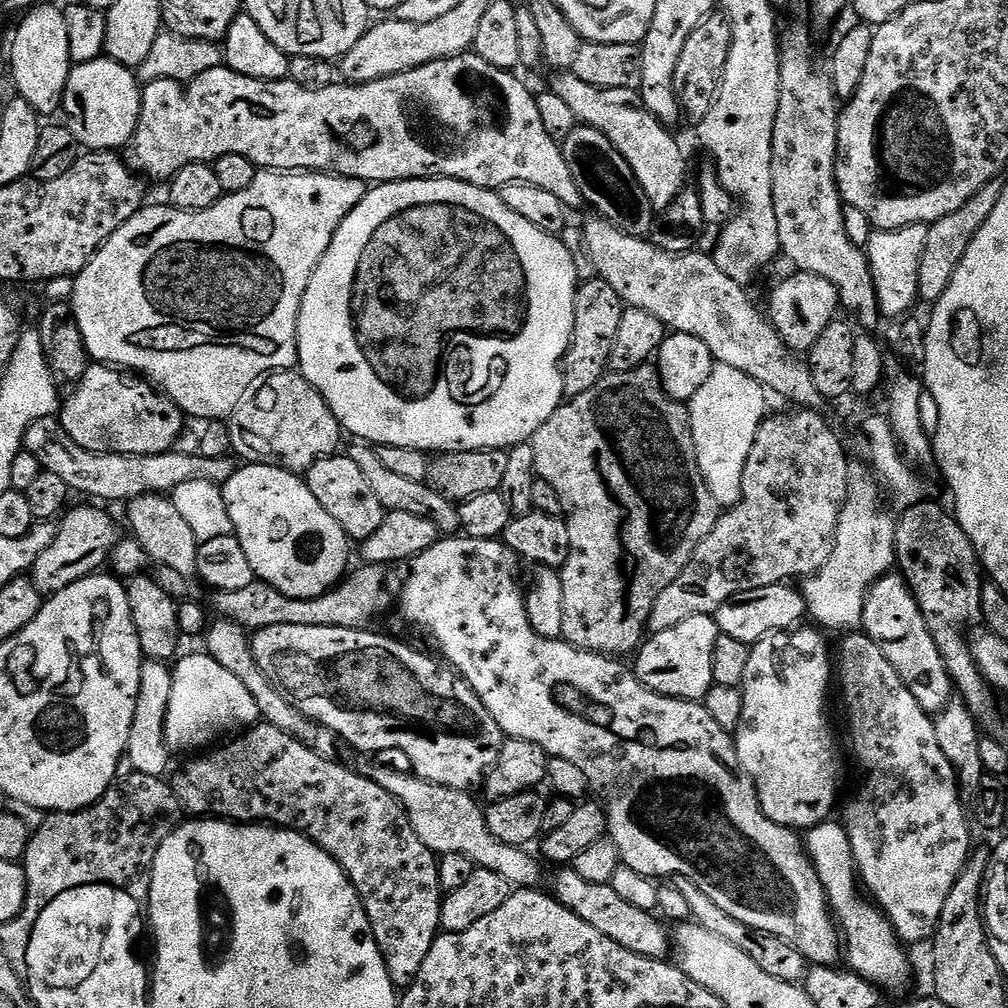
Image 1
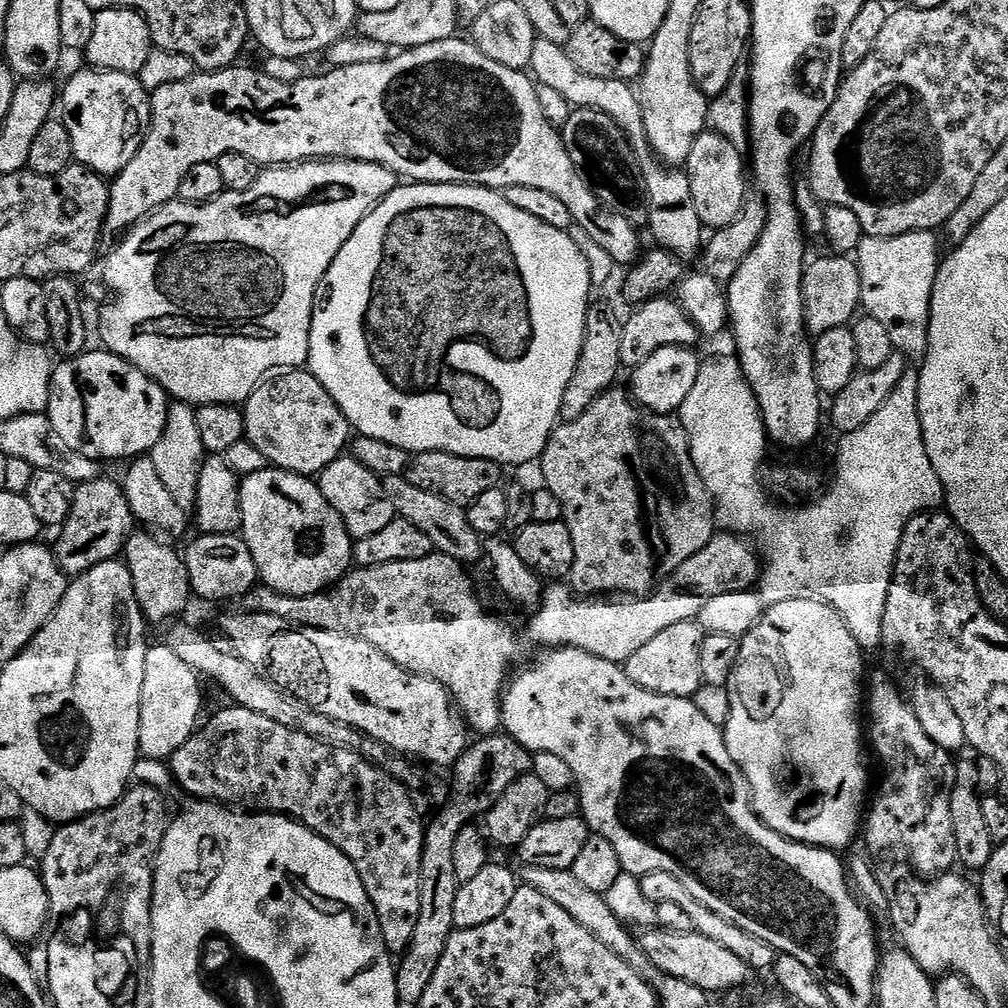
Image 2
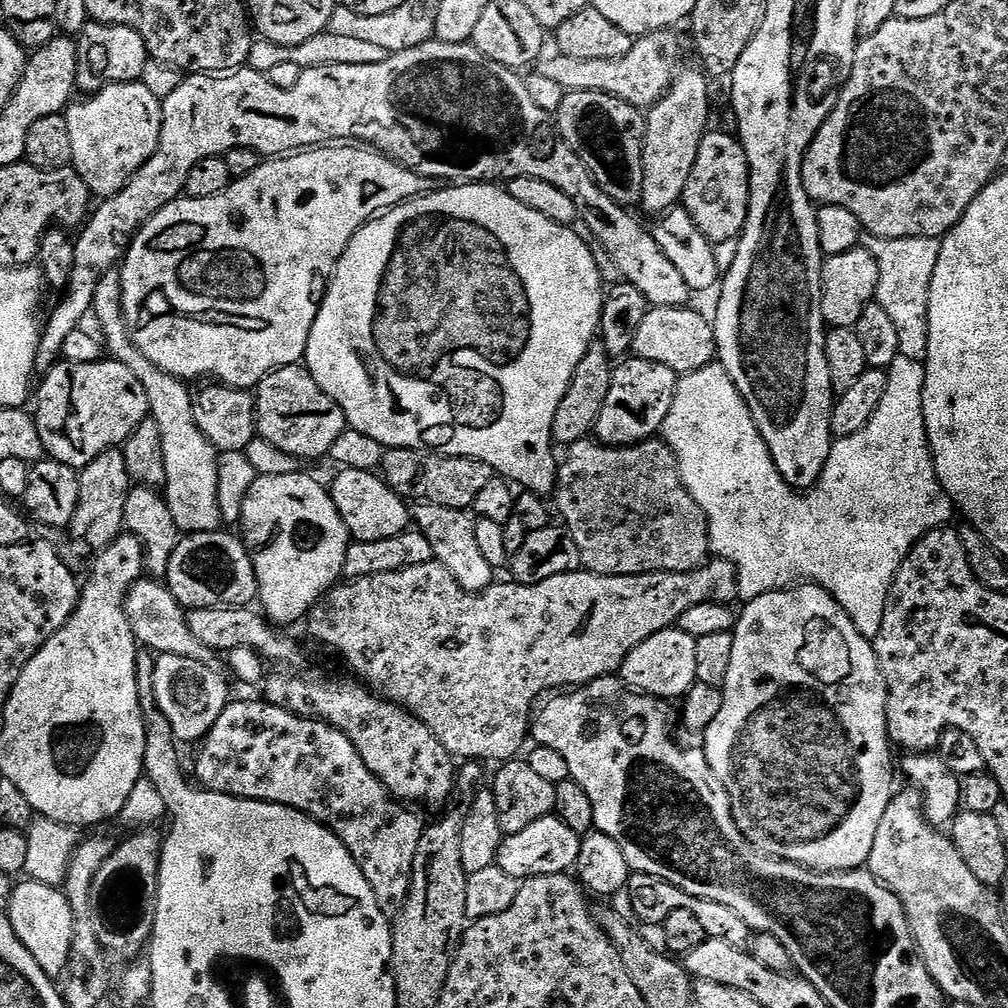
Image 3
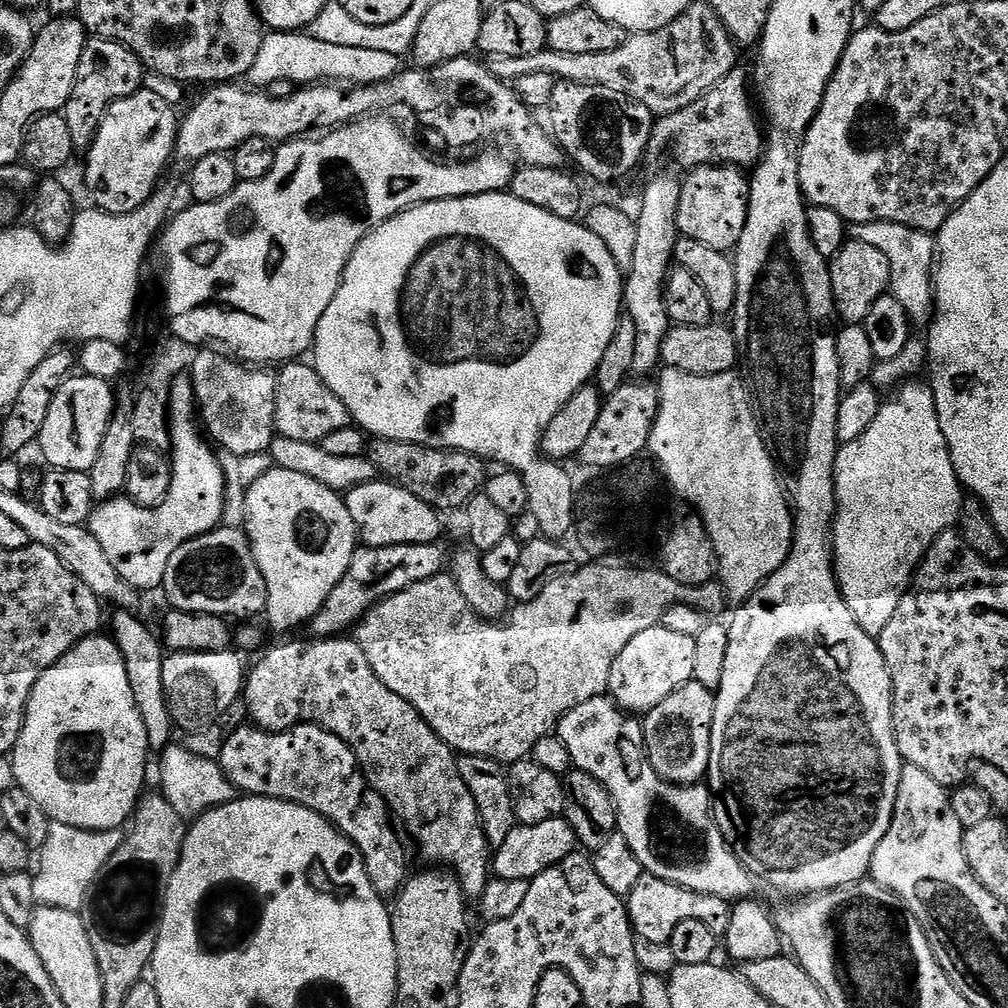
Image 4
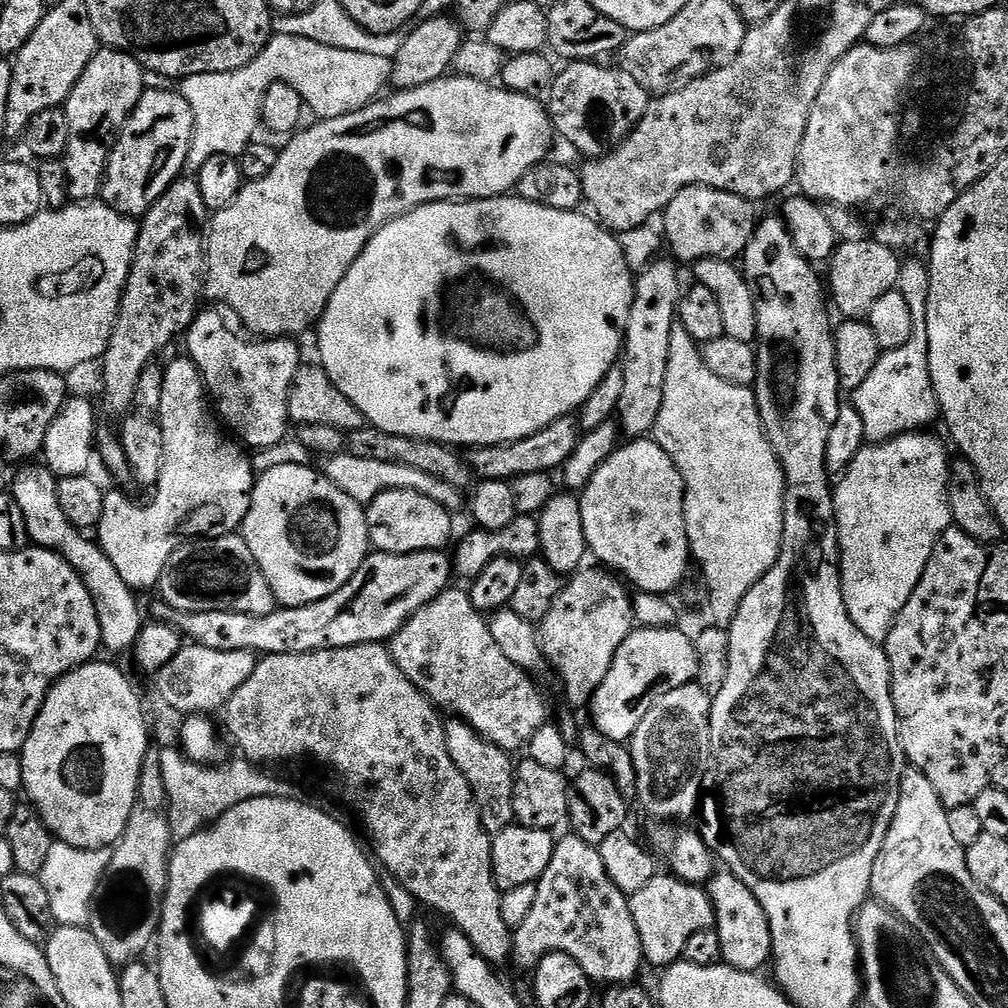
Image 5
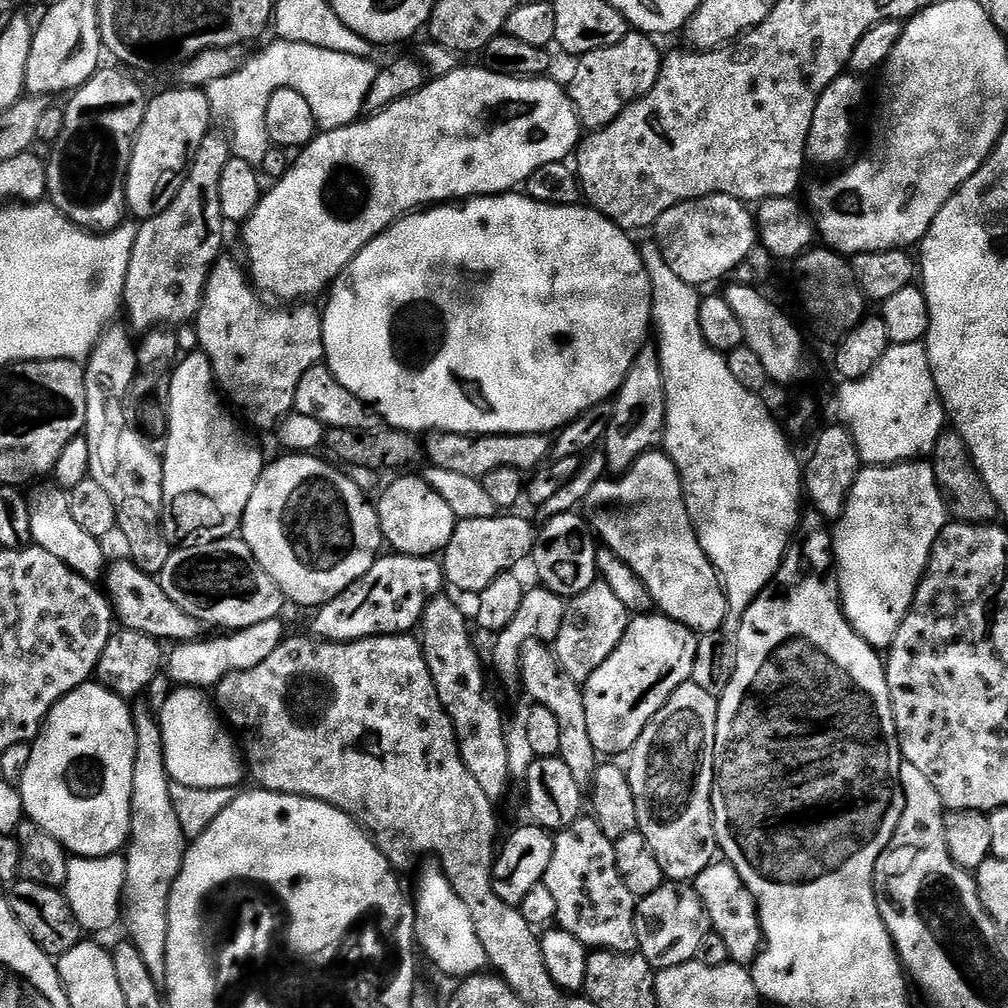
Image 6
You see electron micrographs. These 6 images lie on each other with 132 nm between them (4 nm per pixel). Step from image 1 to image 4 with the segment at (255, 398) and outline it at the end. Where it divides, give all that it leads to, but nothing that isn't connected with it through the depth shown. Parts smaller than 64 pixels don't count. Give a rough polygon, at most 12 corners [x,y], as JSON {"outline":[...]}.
{"outline":[[311,363],[276,372],[279,435],[319,444],[353,423]]}

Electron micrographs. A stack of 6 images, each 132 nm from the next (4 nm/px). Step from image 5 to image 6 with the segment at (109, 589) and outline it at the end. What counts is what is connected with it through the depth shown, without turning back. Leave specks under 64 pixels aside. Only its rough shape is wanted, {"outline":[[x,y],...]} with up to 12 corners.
{"outline":[[68,492],[28,496],[32,544],[82,578],[106,571],[103,543],[70,515]]}

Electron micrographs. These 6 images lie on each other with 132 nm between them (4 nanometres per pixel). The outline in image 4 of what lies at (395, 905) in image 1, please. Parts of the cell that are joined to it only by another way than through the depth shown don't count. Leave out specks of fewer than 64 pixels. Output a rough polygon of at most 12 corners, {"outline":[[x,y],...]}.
{"outline":[[316,724],[228,734],[237,793],[309,808],[362,854],[379,896],[409,841],[354,750]]}

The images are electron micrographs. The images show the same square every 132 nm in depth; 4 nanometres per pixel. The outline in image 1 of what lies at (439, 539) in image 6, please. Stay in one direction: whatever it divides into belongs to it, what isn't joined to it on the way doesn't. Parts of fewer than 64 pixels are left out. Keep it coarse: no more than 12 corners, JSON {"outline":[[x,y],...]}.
{"outline":[[347,454],[308,469],[314,498],[349,541],[370,538],[384,507]]}

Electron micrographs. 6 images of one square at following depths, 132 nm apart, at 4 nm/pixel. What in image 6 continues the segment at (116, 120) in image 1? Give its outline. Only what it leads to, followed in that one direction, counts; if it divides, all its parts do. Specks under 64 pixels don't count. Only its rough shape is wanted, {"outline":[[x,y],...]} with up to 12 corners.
{"outline":[[207,91],[152,96],[124,178],[127,211],[162,214],[213,123]]}

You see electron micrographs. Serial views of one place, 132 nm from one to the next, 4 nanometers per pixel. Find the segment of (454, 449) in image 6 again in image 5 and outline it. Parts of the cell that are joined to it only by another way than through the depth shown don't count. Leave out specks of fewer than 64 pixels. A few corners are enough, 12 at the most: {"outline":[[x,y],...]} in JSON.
{"outline":[[572,416],[509,444],[469,447],[480,480],[563,469],[582,429]]}

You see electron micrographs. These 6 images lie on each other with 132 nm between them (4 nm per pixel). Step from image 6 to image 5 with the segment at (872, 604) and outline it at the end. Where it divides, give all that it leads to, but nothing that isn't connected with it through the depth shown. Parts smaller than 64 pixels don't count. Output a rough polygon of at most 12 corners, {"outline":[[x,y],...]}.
{"outline":[[924,430],[838,480],[840,575],[883,645],[952,524],[950,455]]}

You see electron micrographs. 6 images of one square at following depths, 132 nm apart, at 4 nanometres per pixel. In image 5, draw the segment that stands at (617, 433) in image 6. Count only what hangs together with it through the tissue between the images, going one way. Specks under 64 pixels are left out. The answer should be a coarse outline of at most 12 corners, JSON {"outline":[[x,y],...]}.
{"outline":[[677,261],[635,277],[621,433],[655,429],[682,287]]}

